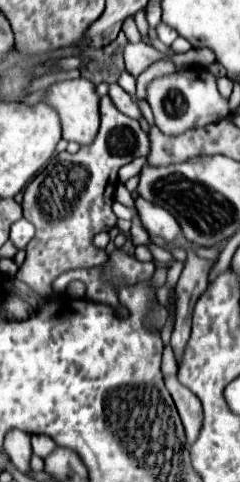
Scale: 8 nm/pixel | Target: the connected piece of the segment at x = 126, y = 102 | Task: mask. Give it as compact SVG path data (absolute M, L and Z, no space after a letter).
M111 83L111 85L109 85L109 97L111 97L113 105L115 105L121 113L125 113L125 115L129 115L129 117L133 117L133 119L139 119L141 111L139 111L137 103L135 103L135 101L131 99L131 95L127 95L117 83Z

